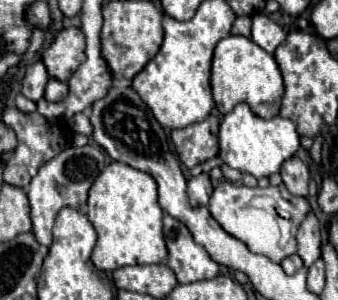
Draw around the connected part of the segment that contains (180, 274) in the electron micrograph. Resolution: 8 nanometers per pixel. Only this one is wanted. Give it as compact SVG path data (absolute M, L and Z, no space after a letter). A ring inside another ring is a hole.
M169 213L163 215L163 233L169 249L167 265L179 283L195 283L219 275L219 263L209 259L209 253L193 241L189 229Z

